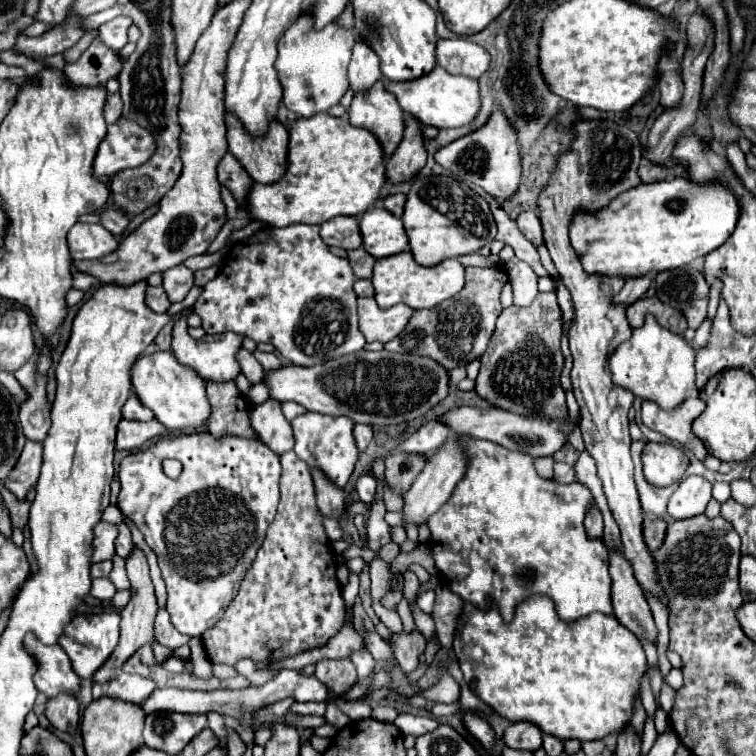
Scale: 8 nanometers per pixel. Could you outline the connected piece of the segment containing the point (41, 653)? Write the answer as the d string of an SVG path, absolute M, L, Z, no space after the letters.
M27 634L25 648L37 660L37 674L33 676L33 682L47 698L53 698L59 692L69 692L75 696L81 690L81 678L73 672L69 656L61 650L61 646L45 646L37 642L35 634Z

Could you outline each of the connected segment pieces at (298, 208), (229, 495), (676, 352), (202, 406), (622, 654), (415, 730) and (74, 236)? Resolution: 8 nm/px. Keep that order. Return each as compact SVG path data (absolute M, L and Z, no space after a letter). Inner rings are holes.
M327 112L293 122L287 160L287 170L275 186L253 182L245 206L249 218L269 226L289 226L323 224L335 216L359 216L377 200L385 184L383 152L377 138L369 130L351 126L347 118L333 118Z
M195 432L159 438L145 452L125 456L119 464L117 476L121 484L117 506L137 524L149 548L157 554L167 584L167 612L171 614L173 626L181 634L201 636L221 620L225 608L237 596L239 584L263 544L265 530L275 518L281 476L279 456L255 438L213 438L209 432ZM165 458L175 458L183 464L183 472L177 480L165 476L161 466Z
M647 316L641 328L633 330L629 342L623 342L609 358L609 370L617 386L625 386L641 400L651 400L663 410L677 408L687 392L695 388L695 352L683 336L661 328L653 316Z
M153 352L137 358L131 368L131 382L143 406L153 410L155 418L169 430L197 430L209 418L209 402L205 396L205 382L187 366L179 364L171 352Z
M535 594L517 604L511 622L503 622L497 606L481 610L469 602L463 602L457 620L453 654L459 660L465 684L501 718L533 722L545 734L561 740L601 740L631 720L633 698L639 694L639 680L647 672L647 660L637 636L621 626L615 616L593 612L585 618L563 622L555 612L553 600Z
M400 714L399 718L395 720L395 726L403 732L403 734L413 734L413 736L419 736L419 734L425 734L433 728L439 726L439 722L432 717L413 716L413 714Z
M77 222L69 234L67 244L71 258L75 260L93 260L103 254L111 254L117 250L119 242L113 234L109 234L101 224L81 224Z

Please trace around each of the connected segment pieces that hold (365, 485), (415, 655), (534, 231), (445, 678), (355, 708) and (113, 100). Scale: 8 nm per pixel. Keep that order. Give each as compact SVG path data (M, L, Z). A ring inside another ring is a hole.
M361 474L361 476L357 478L355 488L357 488L357 492L359 492L359 498L361 498L365 504L369 504L369 502L375 498L377 482L375 482L375 478L369 476L369 474Z
M401 632L393 634L391 638L393 648L395 648L395 658L401 664L403 672L410 673L417 670L419 666L419 654L425 650L425 638L421 632Z
M535 210L521 212L515 222L517 222L517 228L521 230L521 234L525 234L525 238L531 244L535 244L535 246L543 244L543 230L541 230L541 222L539 222L539 216Z
M443 672L441 680L433 686L433 688L427 688L427 690L421 690L417 694L421 694L423 698L427 700L433 700L433 702L443 702L443 704L453 704L459 700L459 684L453 680L451 674Z
M337 698L337 706L351 718L351 720L359 720L359 718L367 718L371 716L371 708L363 702L345 702L341 698Z
M109 94L107 96L107 106L105 106L105 120L107 120L107 124L115 124L121 118L121 108L123 108L121 96L119 94Z

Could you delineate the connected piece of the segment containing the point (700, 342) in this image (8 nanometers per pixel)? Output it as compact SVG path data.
M705 320L705 322L701 324L701 328L695 332L695 344L693 344L693 348L695 348L695 350L703 348L703 346L705 346L705 342L709 340L709 328L711 328L711 324L709 324L709 320Z

